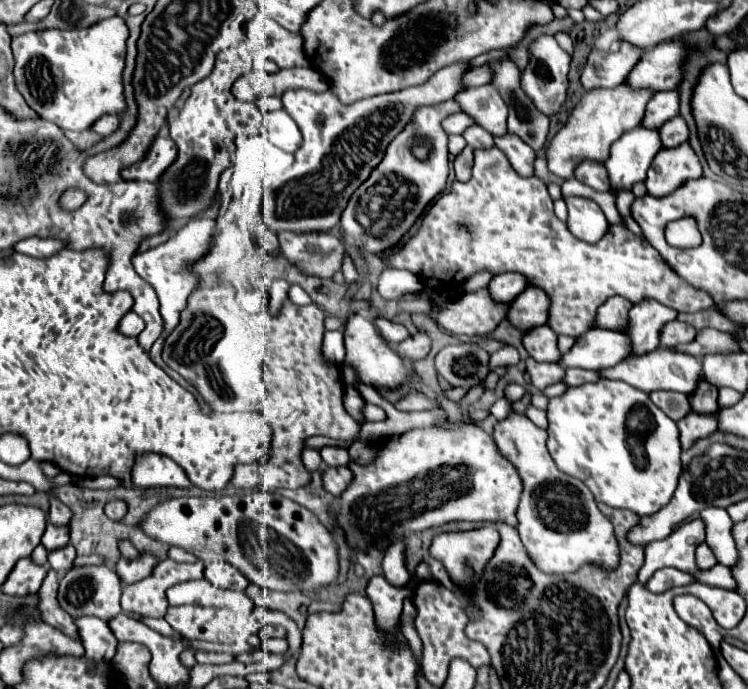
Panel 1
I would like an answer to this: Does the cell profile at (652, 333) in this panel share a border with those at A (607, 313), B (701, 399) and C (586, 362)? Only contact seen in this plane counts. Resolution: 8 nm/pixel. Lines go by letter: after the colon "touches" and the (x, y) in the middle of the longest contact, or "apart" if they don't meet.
A: touches (627, 317)
B: apart
C: touches (629, 342)

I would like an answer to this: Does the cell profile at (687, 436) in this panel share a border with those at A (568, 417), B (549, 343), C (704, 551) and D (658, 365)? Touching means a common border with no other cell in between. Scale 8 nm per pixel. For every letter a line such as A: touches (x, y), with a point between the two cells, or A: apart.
A: touches (679, 436)
B: apart
C: apart
D: apart

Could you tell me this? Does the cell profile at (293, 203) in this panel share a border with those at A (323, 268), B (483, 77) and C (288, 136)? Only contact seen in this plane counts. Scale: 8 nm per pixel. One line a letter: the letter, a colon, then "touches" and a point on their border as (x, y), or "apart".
A: touches (302, 232)
B: touches (461, 77)
C: touches (296, 125)

